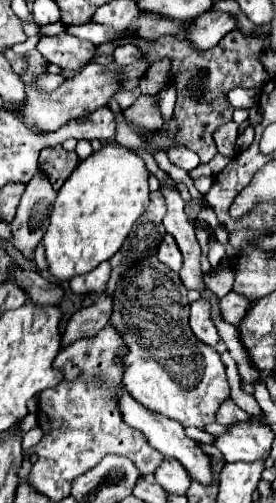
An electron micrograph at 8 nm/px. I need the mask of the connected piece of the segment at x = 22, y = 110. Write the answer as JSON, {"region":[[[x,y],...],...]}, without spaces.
{"region":[[[30,49],[28,53],[24,53],[24,57],[28,63],[26,73],[22,75],[22,81],[26,87],[26,97],[16,109],[18,109],[22,123],[28,129],[32,127],[32,129],[42,129],[42,131],[54,131],[74,117],[82,117],[86,113],[92,113],[98,107],[104,107],[114,97],[114,93],[120,91],[120,79],[116,75],[112,75],[98,63],[88,63],[82,71],[78,71],[74,77],[70,77],[66,83],[62,83],[56,91],[42,93],[34,87],[34,81],[36,81],[36,77],[46,73],[46,59],[38,53],[38,49]]]}

